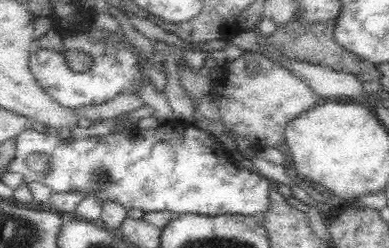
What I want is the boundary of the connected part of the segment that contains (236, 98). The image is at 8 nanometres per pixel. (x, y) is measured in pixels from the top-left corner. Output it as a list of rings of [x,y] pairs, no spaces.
[[[242,50],[238,59],[219,66],[220,72],[212,80],[210,95],[219,107],[223,125],[248,139],[256,149],[281,147],[286,126],[300,113],[326,101],[290,69],[258,52]]]

